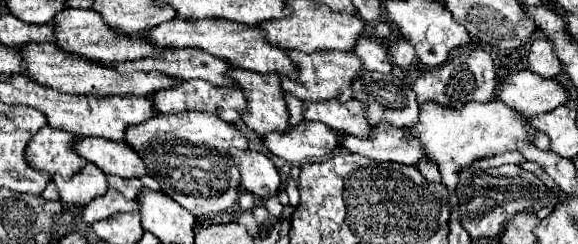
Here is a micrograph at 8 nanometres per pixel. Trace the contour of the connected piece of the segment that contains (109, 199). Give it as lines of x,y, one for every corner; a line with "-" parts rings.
109,189
105,195
89,201
81,209
79,217
81,217
83,225
91,225
91,223
107,219
119,211
137,211
137,201
127,201
123,195
119,195
119,191

